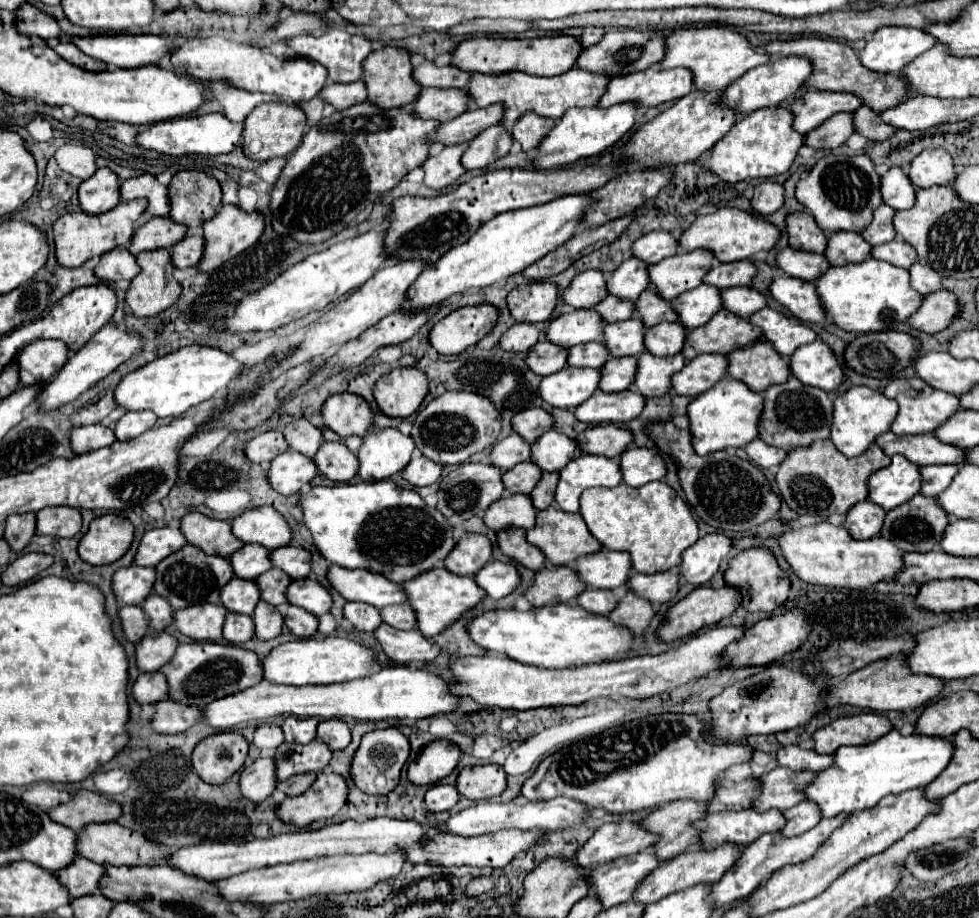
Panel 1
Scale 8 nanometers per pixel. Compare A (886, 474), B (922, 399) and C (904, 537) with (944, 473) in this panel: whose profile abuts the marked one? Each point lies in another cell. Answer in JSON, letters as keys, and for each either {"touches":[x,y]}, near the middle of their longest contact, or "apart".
{"A":{"touches":[921,478]},"B":"apart","C":{"touches":[928,496]}}

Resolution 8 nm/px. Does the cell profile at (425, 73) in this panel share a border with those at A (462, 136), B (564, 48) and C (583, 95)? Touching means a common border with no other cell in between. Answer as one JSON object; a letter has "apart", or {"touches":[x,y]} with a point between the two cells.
{"A":"apart","B":{"touches":[460,69]},"C":{"touches":[467,82]}}

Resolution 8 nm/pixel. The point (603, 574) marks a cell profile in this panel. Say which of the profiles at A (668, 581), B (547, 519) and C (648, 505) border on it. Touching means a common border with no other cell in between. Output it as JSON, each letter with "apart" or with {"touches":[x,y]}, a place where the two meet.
{"A":{"touches":[628,579]},"B":{"touches":[586,554]},"C":{"touches":[621,550]}}

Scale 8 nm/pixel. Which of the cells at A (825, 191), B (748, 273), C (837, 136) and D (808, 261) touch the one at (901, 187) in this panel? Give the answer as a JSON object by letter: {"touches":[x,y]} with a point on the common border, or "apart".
{"A":{"touches":[880,190]},"B":"apart","C":"apart","D":"apart"}

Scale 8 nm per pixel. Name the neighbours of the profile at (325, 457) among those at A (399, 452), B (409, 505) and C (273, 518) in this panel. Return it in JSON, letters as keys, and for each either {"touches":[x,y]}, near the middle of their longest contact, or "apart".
{"A":{"touches":[359,465]},"B":{"touches":[347,482]},"C":"apart"}

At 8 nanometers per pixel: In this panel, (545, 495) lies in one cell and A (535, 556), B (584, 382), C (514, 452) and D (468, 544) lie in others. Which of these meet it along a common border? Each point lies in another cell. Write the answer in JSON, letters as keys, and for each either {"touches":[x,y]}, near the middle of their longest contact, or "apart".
{"A":"apart","B":"apart","C":"apart","D":"apart"}

